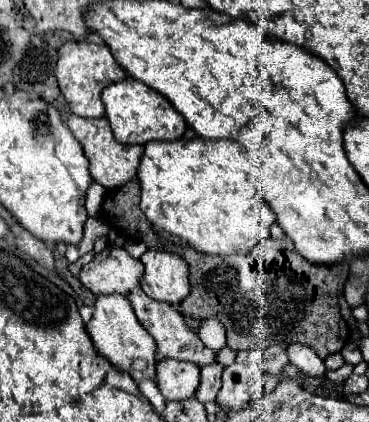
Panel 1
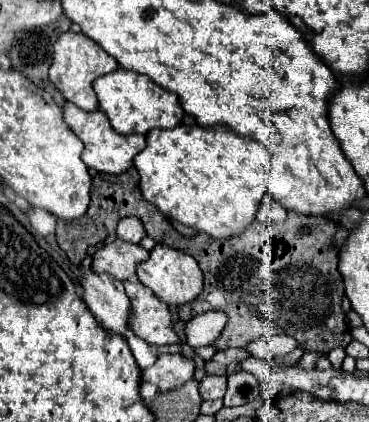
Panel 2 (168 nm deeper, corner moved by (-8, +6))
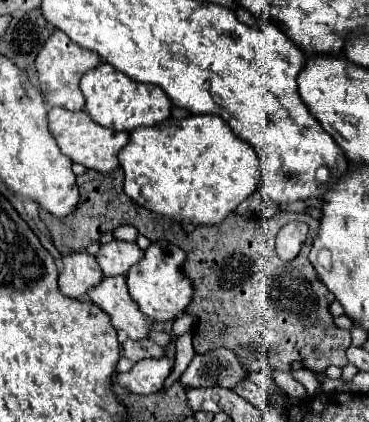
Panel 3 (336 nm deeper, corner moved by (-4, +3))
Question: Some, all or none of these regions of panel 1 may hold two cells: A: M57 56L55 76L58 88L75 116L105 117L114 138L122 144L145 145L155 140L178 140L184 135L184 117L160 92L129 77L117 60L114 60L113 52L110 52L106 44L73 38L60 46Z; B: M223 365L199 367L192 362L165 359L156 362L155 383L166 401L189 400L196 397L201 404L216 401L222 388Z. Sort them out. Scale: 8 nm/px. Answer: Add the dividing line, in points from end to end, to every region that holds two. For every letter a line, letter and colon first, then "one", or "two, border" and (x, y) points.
A: two, border (128, 76), (109, 83), (99, 93), (105, 116)
B: two, border (201, 367), (199, 383), (194, 393), (195, 396)

